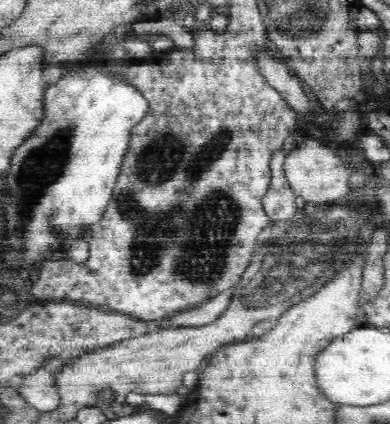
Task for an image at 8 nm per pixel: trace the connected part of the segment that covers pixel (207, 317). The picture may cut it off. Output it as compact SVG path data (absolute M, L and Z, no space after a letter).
M233 289L227 293L217 295L215 299L206 301L198 308L187 310L177 315L171 315L170 318L163 318L160 322L162 329L169 327L193 327L211 323L216 317L219 317L233 298Z

